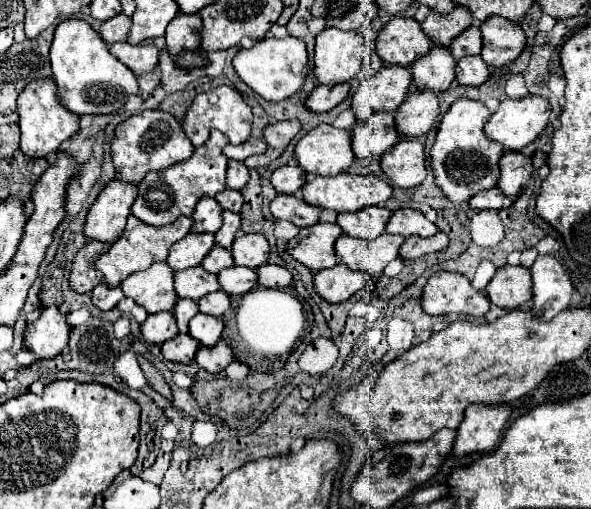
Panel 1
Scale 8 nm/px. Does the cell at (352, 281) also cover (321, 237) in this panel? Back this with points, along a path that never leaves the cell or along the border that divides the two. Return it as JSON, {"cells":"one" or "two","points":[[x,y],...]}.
{"cells":"two","points":[[314,273],[318,272],[318,270],[332,268],[332,266],[339,264],[339,262]]}

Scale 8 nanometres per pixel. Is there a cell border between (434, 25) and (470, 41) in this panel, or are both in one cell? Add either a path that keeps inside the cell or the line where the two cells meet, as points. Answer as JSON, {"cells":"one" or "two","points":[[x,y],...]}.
{"cells":"two","points":[[449,47],[455,37],[459,37],[463,31],[468,29],[468,26],[476,23]]}

